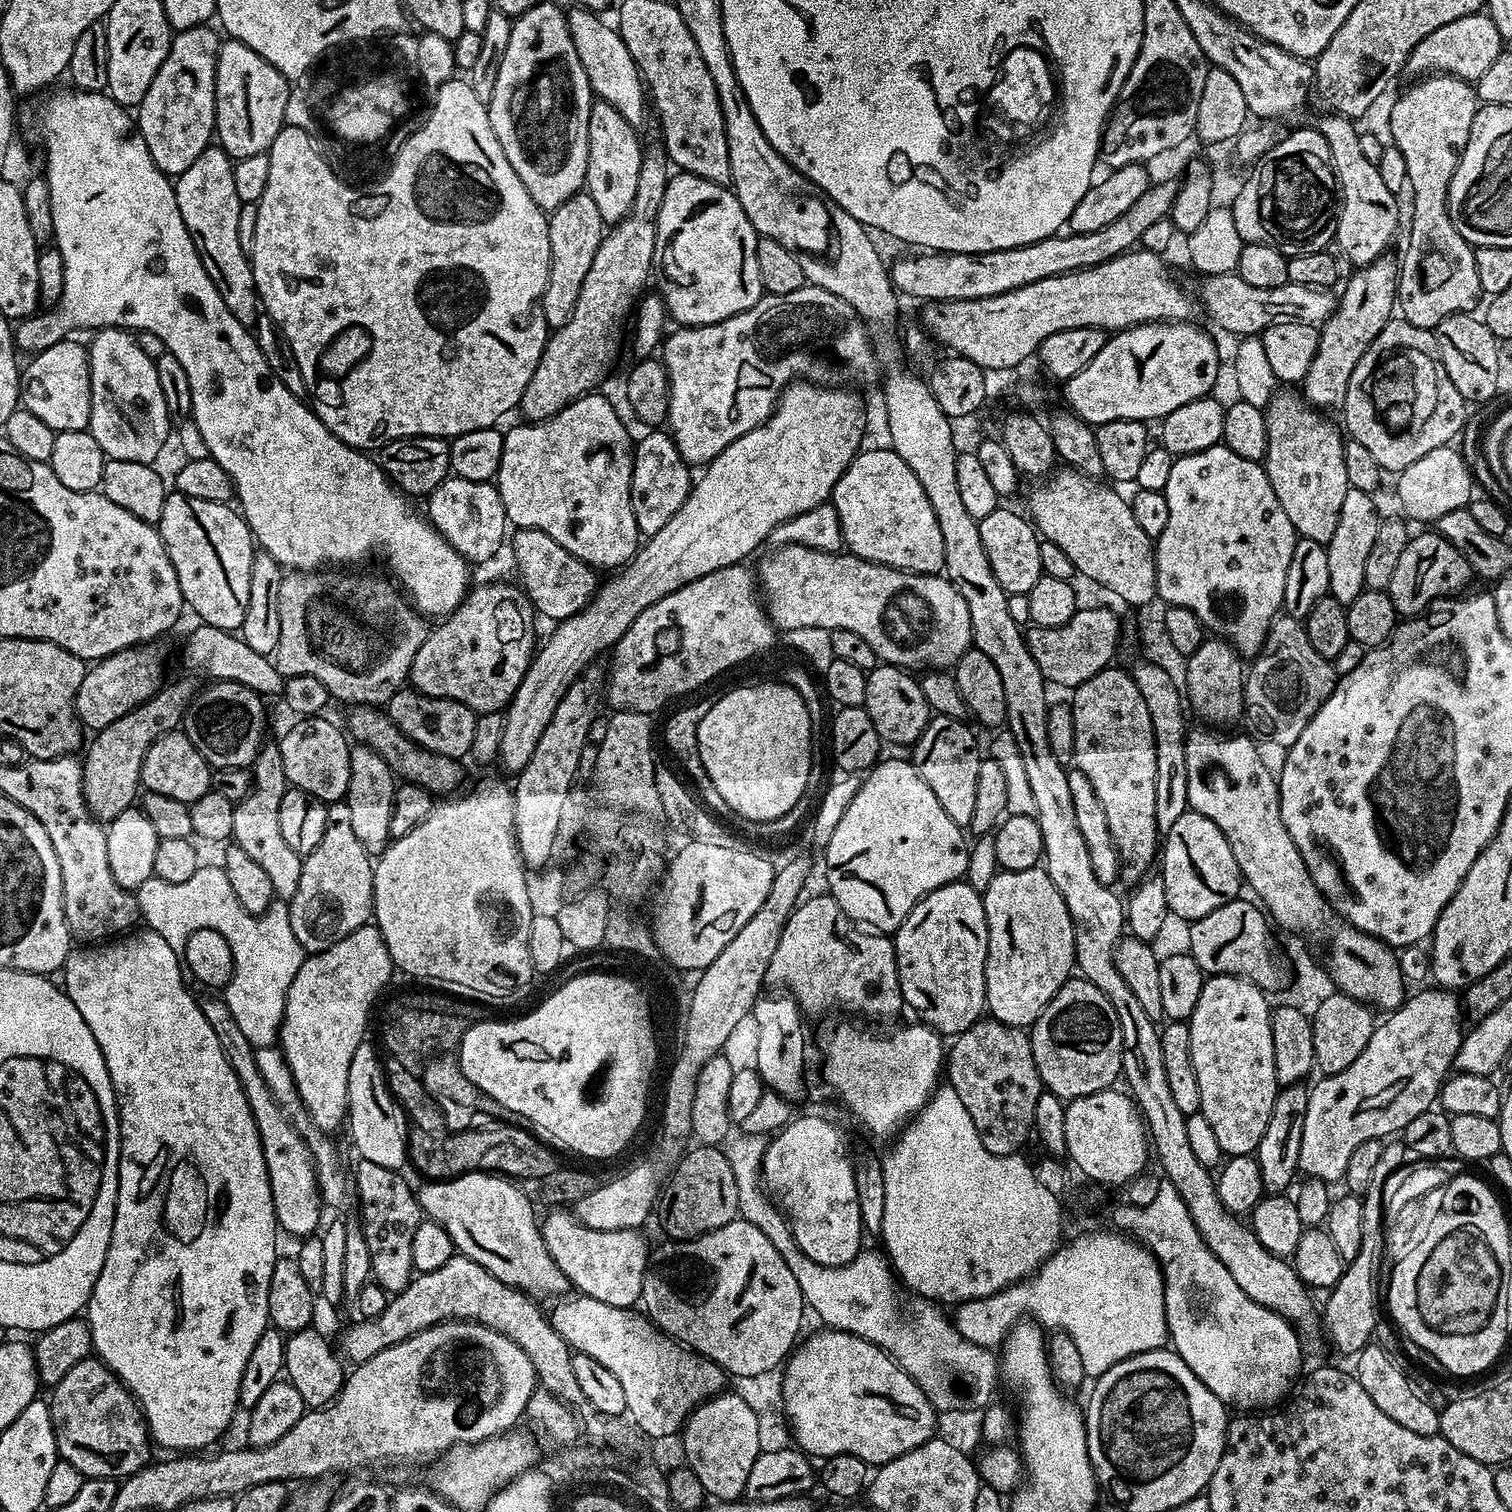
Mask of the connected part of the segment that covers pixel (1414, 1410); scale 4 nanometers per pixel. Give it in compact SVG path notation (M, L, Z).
M1369 1342L1355 1353L1356 1368L1354 1375L1356 1381L1370 1394L1374 1406L1386 1414L1386 1418L1394 1418L1398 1426L1406 1426L1406 1430L1414 1430L1414 1434L1437 1435L1440 1431L1440 1408L1432 1405L1427 1395L1417 1388L1415 1383L1402 1369L1396 1365L1397 1361L1389 1356L1386 1350L1379 1347L1375 1342Z

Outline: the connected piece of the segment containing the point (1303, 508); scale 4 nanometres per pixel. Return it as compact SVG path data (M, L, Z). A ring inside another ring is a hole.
M1292 390L1277 391L1264 409L1266 418L1266 438L1268 449L1263 458L1264 472L1270 478L1270 486L1274 486L1274 494L1278 494L1278 502L1282 502L1282 510L1286 510L1286 518L1296 527L1297 537L1313 540L1327 545L1334 538L1334 530L1338 530L1338 518L1342 514L1342 501L1348 493L1346 478L1346 458L1344 457L1345 437L1341 429L1327 420L1327 415L1313 408L1303 395L1292 393Z

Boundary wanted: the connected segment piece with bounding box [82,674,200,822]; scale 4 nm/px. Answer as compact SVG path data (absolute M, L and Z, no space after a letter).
M190 674L184 676L176 682L163 685L147 702L93 735L96 737L88 748L88 758L84 758L82 763L84 800L97 820L113 820L135 803L136 792L140 790L140 772L146 750L158 738L175 731L183 723L185 710L199 691L199 683L195 682L197 679Z

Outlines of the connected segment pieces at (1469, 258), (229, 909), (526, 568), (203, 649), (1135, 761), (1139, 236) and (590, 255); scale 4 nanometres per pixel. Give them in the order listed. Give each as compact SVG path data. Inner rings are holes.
M1428 74L1423 77L1413 88L1408 88L1396 101L1392 104L1392 109L1388 112L1388 132L1392 135L1391 143L1395 146L1398 151L1402 154L1402 158L1406 160L1406 174L1408 175L1407 187L1412 188L1412 229L1408 232L1408 240L1406 242L1406 248L1402 258L1400 257L1400 265L1398 268L1397 275L1397 303L1399 311L1402 310L1401 315L1403 319L1410 321L1414 326L1419 328L1427 328L1429 330L1434 330L1438 322L1450 314L1471 312L1473 313L1477 308L1475 308L1478 298L1481 299L1481 282L1478 281L1478 268L1475 256L1475 249L1473 245L1468 244L1454 226L1454 222L1450 218L1448 213L1448 187L1450 186L1450 178L1454 174L1456 169L1456 161L1458 159L1458 154L1464 151L1466 142L1470 138L1470 126L1474 122L1476 117L1476 110L1478 107L1478 101L1476 98L1476 89L1467 80L1460 80L1457 76L1446 76L1443 74Z
M201 866L194 874L194 878L190 878L190 882L166 882L153 874L146 882L142 882L140 888L135 889L134 895L140 907L143 923L148 923L145 925L151 931L162 934L162 938L169 941L173 939L172 924L188 924L186 926L188 932L203 928L218 930L218 934L226 938L226 943L230 945L230 950L234 954L234 974L227 988L223 989L222 999L227 1004L230 1014L234 1014L234 1022L238 1022L242 1034L246 1034L253 1048L273 1047L280 1035L280 1023L284 1021L284 1007L290 982L294 982L294 974L298 974L306 958L303 946L298 942L298 938L294 938L287 903L277 898L261 916L251 916L249 912L242 910L242 902L234 898L230 878L226 878L224 869L220 866L216 868Z
M515 529L510 536L510 548L511 544L516 568L520 571L519 583L539 615L541 612L542 615L549 616L552 622L559 622L569 620L588 606L598 587L597 573L589 564L558 546L558 542L554 542L554 538L550 538L550 534L542 530Z
M201 623L199 627L189 634L188 641L184 644L184 664L189 673L205 672L212 676L208 678L213 681L229 680L261 694L279 693L283 689L285 677L280 675L268 656L258 654L258 650L250 650L250 646L246 646L239 635L223 632L222 629L205 623Z
M1109 666L1082 682L1071 693L1070 707L1074 718L1074 768L1090 778L1102 810L1106 810L1106 826L1110 826L1110 838L1120 855L1120 880L1135 886L1149 875L1148 867L1157 863L1158 849L1162 844L1162 833L1154 818L1154 770L1156 769L1156 747L1154 730L1150 722L1150 710L1138 694L1138 686L1127 671Z
M1164 180L1161 184L1149 183L1146 194L1122 214L1122 218L1114 218L1110 226L1102 226L1102 230L1094 230L1090 234L1072 232L1048 236L1045 240L1039 240L1026 246L1007 248L1006 250L994 250L993 252L949 252L947 254L916 254L920 256L904 256L901 260L891 261L890 275L892 287L897 293L913 296L919 302L935 302L938 300L977 300L978 298L990 298L998 294L1006 294L1015 288L1021 288L1027 284L1038 282L1042 278L1060 276L1064 272L1078 272L1081 268L1093 268L1112 260L1124 252L1135 249L1143 241L1146 230L1154 226L1154 222L1165 219L1171 213L1172 203L1176 197L1177 181Z
M581 190L566 198L562 206L551 212L548 216L548 233L552 261L548 271L548 285L540 299L540 309L549 329L555 330L568 321L578 302L582 282L586 282L586 274L590 274L590 262L594 262L594 254L598 254L598 246L606 235L606 225L602 214L598 214L594 198L590 198L587 191Z

